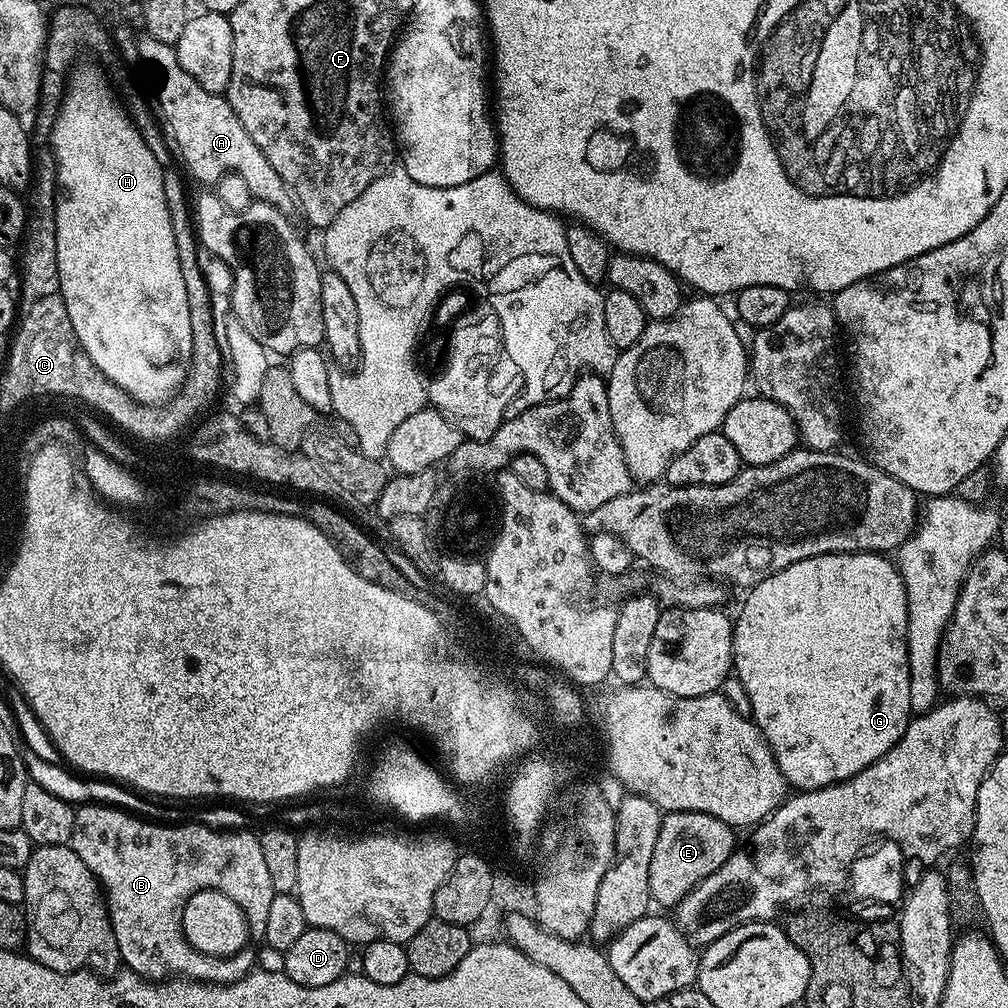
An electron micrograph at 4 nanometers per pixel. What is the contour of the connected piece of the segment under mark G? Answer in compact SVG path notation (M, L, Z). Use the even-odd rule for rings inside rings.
M831 552L821 556L802 558L786 570L770 574L762 582L747 589L740 617L735 617L732 630L732 666L734 674L746 690L752 707L751 719L754 721L764 740L770 746L778 762L778 770L788 779L789 785L796 790L825 788L840 784L854 774L866 770L866 766L882 758L902 738L908 728L908 721L914 713L910 706L910 658L908 657L908 599L906 586L900 576L899 567L892 564L887 555L878 552Z

